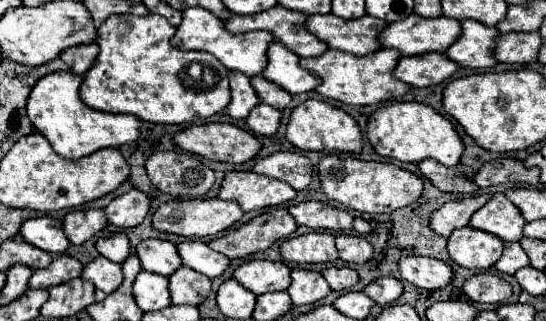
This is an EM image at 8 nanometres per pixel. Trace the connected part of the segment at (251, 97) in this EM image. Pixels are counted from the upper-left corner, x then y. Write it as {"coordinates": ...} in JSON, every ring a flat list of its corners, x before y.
{"coordinates":[[239,71,229,73,229,85,231,85,231,101,227,105,227,113,233,119,245,119,249,111,255,105,259,105,259,97,251,87,249,77]]}

